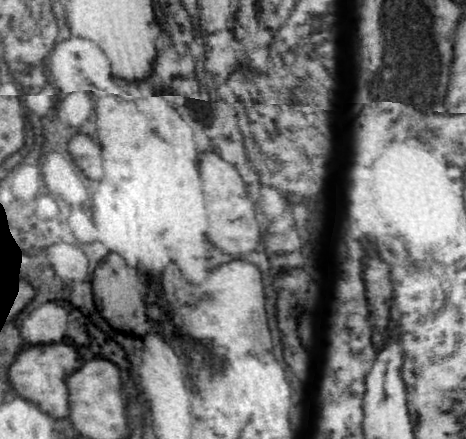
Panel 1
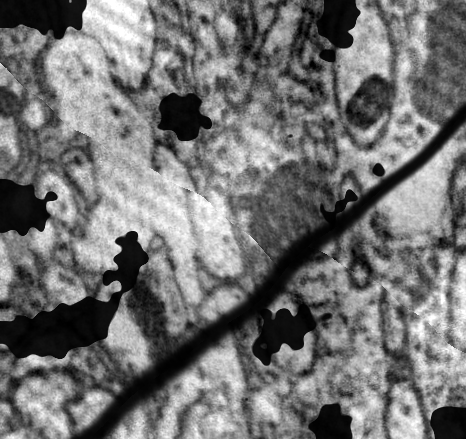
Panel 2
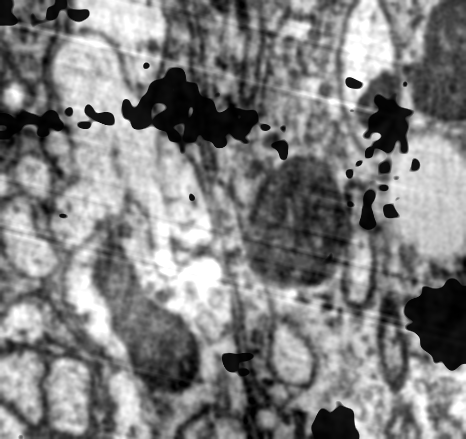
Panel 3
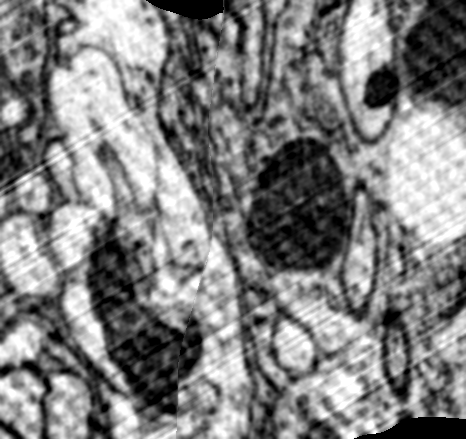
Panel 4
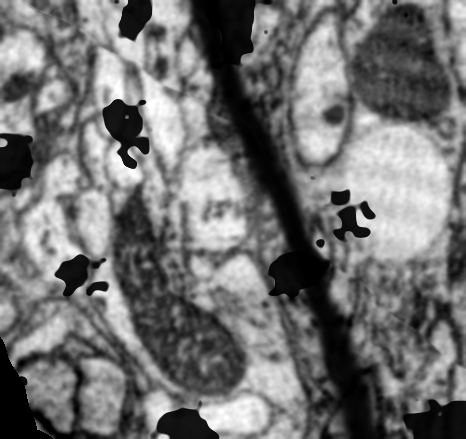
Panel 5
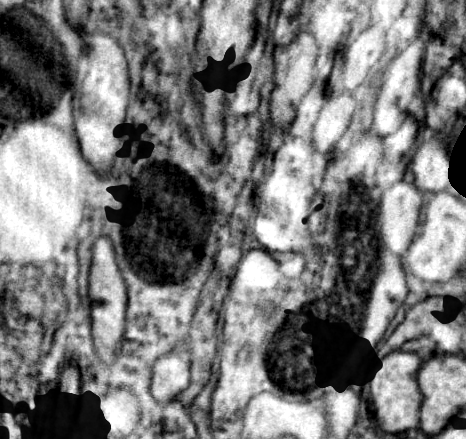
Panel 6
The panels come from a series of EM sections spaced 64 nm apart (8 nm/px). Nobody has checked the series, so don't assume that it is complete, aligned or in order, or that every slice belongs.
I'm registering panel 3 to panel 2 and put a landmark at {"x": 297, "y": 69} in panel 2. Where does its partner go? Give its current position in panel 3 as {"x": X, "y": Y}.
{"x": 304, "y": 67}

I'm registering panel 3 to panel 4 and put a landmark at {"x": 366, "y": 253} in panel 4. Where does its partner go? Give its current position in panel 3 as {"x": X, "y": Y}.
{"x": 365, "y": 270}

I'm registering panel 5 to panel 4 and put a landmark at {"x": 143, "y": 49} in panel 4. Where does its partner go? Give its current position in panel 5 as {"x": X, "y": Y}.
{"x": 171, "y": 13}

